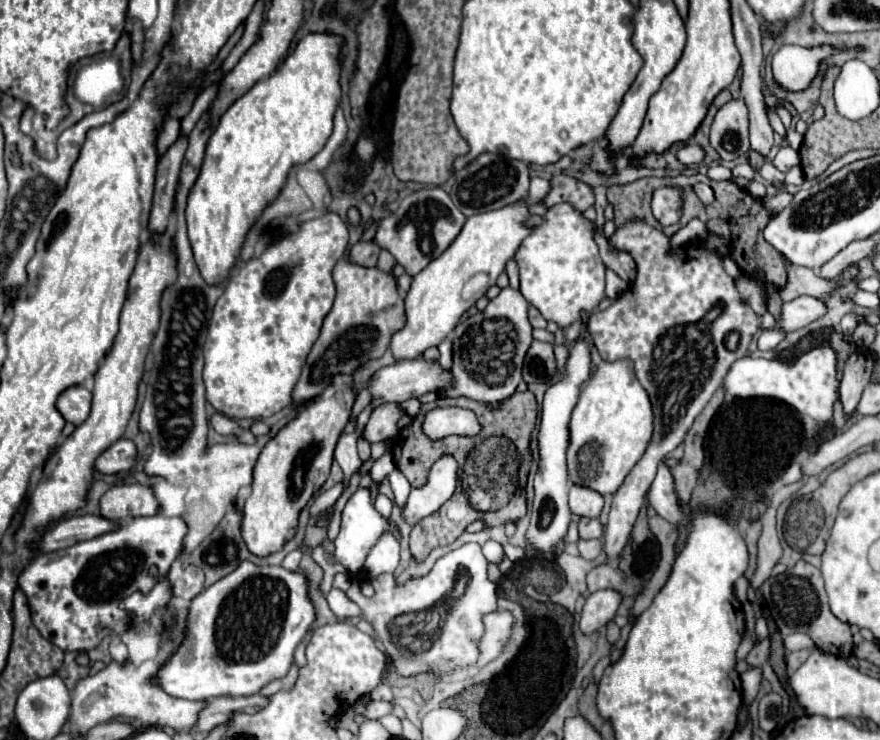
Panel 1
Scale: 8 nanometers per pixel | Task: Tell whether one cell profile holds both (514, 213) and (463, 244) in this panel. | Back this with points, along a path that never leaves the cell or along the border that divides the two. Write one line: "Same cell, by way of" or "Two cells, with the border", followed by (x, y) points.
Same cell, by way of (477, 243)

